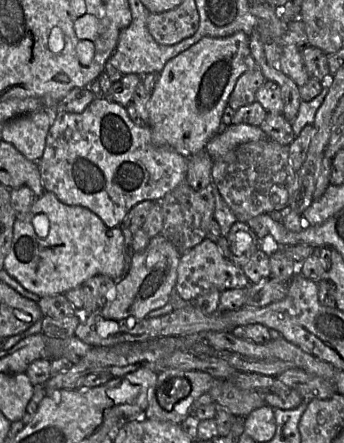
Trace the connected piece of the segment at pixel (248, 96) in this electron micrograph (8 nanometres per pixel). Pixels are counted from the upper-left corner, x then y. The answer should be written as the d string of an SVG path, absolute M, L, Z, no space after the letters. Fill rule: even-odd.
M251 54L245 57L244 62L247 69L237 80L228 99L228 106L235 111L256 101L256 92L266 81L260 66Z

